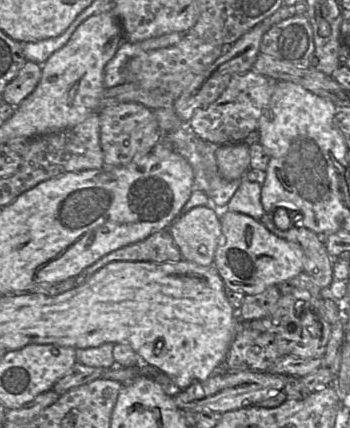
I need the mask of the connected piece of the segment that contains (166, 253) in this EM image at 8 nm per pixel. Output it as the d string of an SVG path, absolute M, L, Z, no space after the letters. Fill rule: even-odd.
M168 229L158 231L148 238L113 251L91 266L84 269L75 277L75 284L85 283L95 272L115 261L140 262L177 262L182 259L181 253L175 244Z

